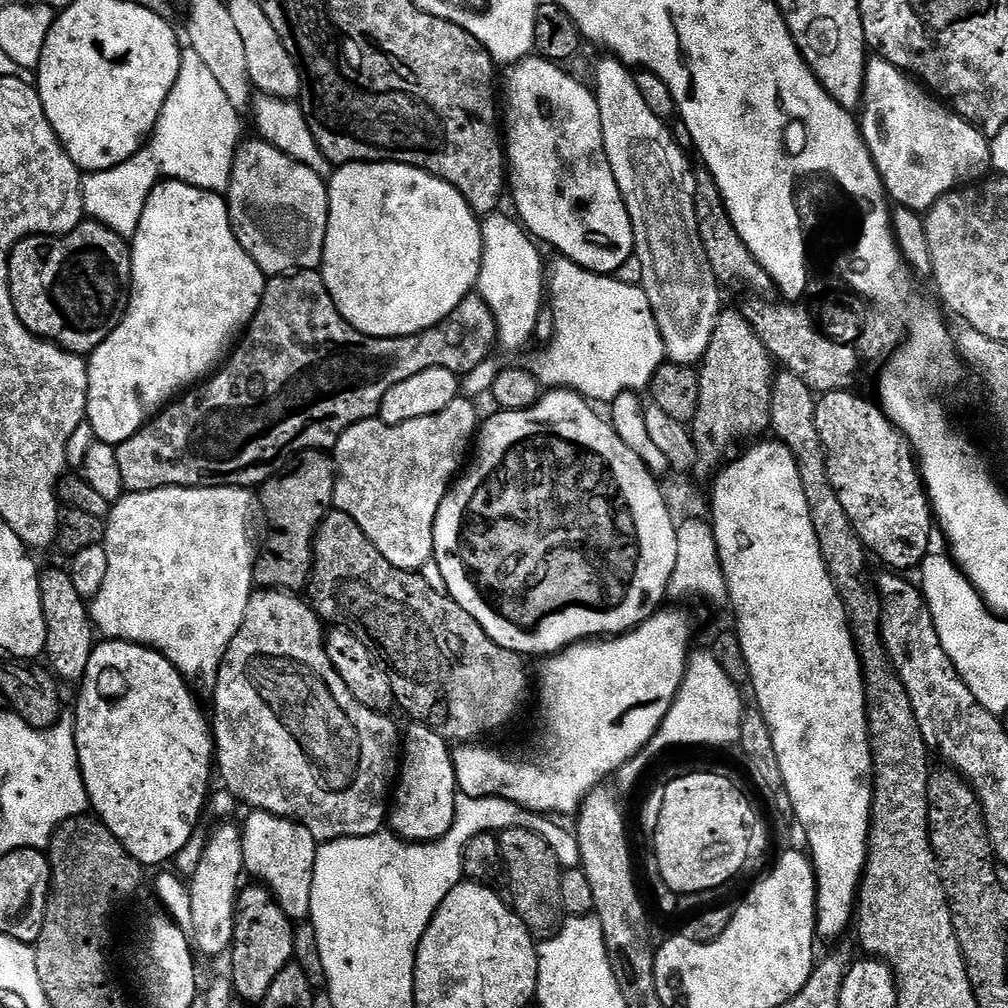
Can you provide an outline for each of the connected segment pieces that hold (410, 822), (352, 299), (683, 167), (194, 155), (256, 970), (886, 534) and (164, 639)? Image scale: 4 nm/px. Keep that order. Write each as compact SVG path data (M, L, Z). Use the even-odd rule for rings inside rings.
M419 722L409 723L408 729L402 732L402 759L398 764L398 779L394 784L394 795L390 800L390 811L386 817L386 824L402 840L414 844L428 844L432 840L442 838L446 830L454 822L454 810L458 789L456 786L456 771L452 761L453 749L449 741L436 733L433 728Z
M377 162L374 164L341 164L333 171L327 185L328 225L326 226L322 275L326 282L326 290L330 290L330 298L334 298L334 306L338 306L342 318L346 318L350 326L354 326L367 336L413 336L447 320L448 315L477 287L482 262L480 220L466 202L466 198L462 198L460 191L450 186L450 182L414 166Z
M604 58L596 64L596 84L594 91L598 102L598 114L602 118L602 138L604 153L614 170L614 182L622 194L622 202L630 214L634 230L634 255L642 262L640 287L644 289L658 322L658 330L664 343L665 357L674 364L699 365L710 346L714 326L718 322L722 305L720 291L722 285L716 279L714 270L704 253L700 241L700 220L696 216L696 189L698 181L680 149L678 141L672 137L669 125L658 114L647 108L642 93L636 85L633 69L615 58Z
M191 46L180 53L180 69L174 82L174 90L166 98L166 106L162 106L162 114L156 123L156 129L148 137L143 148L140 148L126 162L114 166L110 170L90 172L83 177L84 211L97 224L104 224L114 234L130 238L138 230L138 222L142 222L142 210L146 210L146 198L154 190L154 186L162 180L185 180L188 184L198 186L207 192L227 193L232 177L232 167L236 157L236 149L242 143L240 136L241 113L230 106L222 86L214 79L214 73L208 69L194 54Z
M259 882L241 887L236 897L236 925L230 949L232 956L232 991L248 1004L259 1005L280 971L294 960L294 934L292 921L280 907L271 892Z
M852 390L826 392L816 401L818 438L822 438L830 486L834 486L834 494L838 494L838 502L842 502L842 510L846 510L846 518L850 518L858 538L875 559L877 556L892 570L919 569L930 552L928 543L932 540L932 528L934 532L934 517L917 457L910 441L890 422L879 403L871 404L856 394Z
M159 488L147 492L146 500L152 513L149 514L148 520L138 521L133 532L125 534L124 556L118 557L117 560L115 557L114 567L106 574L106 582L102 582L102 590L98 590L98 594L91 597L92 623L101 637L155 648L180 671L185 680L194 685L197 693L211 693L215 689L218 670L222 666L226 650L230 642L234 642L234 634L238 634L242 618L246 618L246 606L250 606L250 598L254 591L252 578L254 551L252 552L252 540L248 537L248 515L252 512L252 504L254 508L253 493L246 488Z

